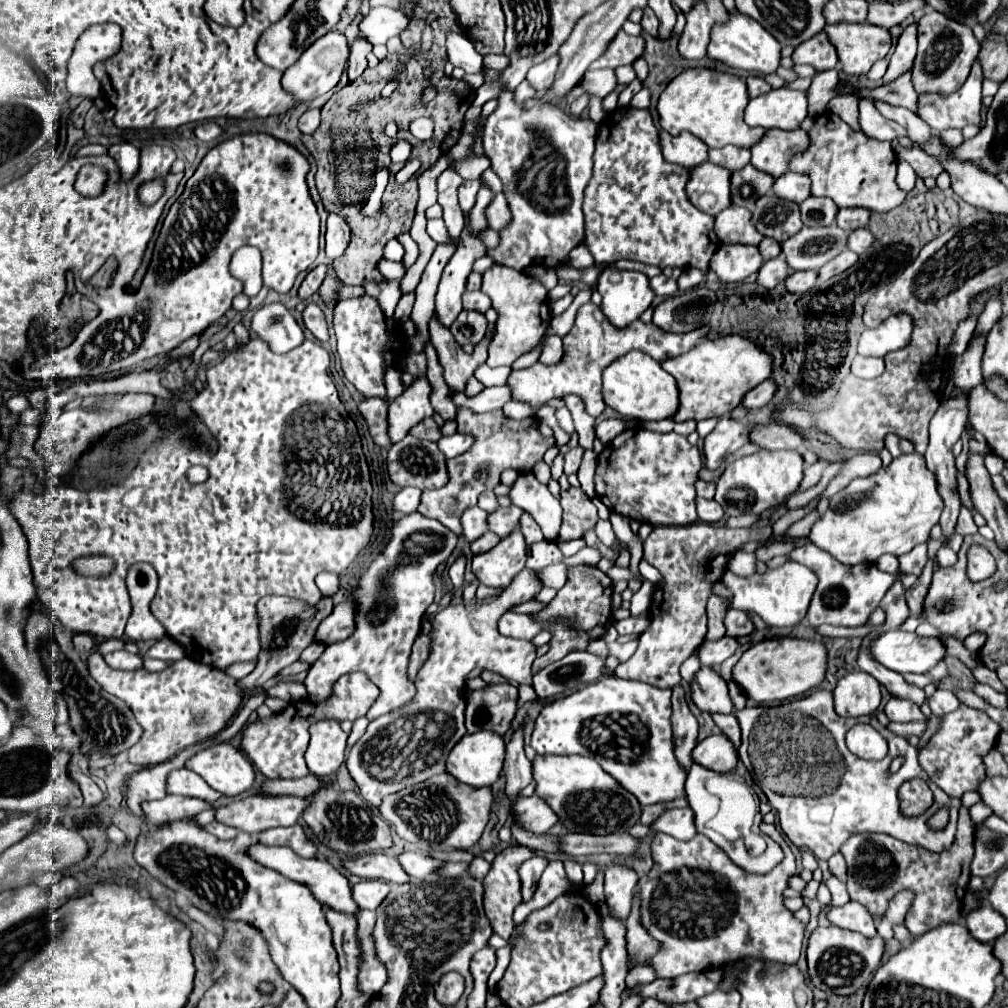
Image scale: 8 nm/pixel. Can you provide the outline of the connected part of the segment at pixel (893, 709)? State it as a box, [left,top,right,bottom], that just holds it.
[886,696,924,722]

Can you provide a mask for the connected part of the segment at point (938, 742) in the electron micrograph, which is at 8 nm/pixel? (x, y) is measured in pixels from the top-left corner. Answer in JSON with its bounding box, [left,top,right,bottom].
[918,704,1000,798]

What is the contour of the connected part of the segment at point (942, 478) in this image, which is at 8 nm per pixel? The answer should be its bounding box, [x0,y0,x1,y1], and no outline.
[924,396,968,534]

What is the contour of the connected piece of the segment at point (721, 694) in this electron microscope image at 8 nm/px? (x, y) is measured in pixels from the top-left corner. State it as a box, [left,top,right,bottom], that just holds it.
[690,666,736,714]

